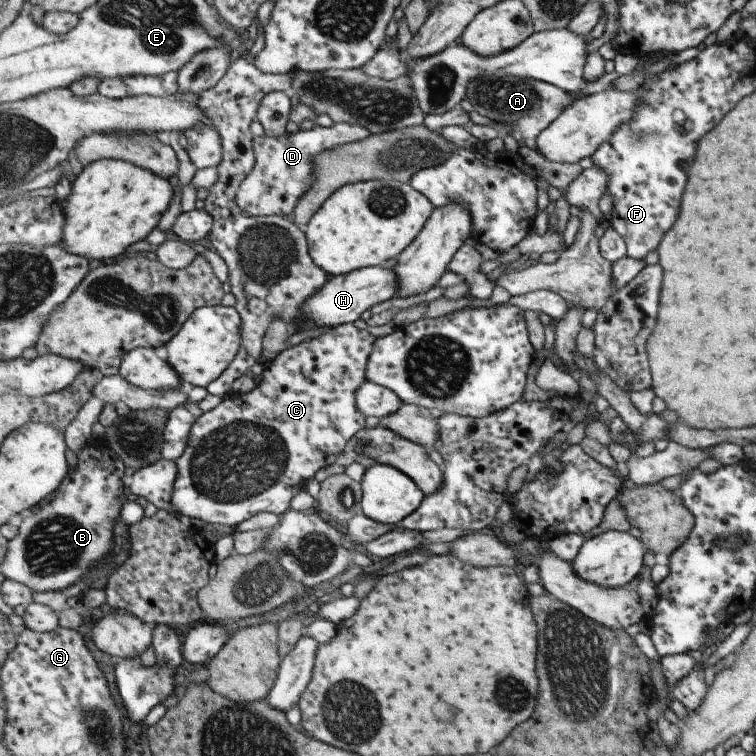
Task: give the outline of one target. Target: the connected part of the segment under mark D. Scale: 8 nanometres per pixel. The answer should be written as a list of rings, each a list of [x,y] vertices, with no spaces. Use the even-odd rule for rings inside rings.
[[[334,123],[332,127],[328,128],[315,124],[308,131],[299,130],[296,133],[285,133],[278,137],[266,135],[254,137],[256,163],[246,182],[245,191],[240,195],[240,207],[254,217],[259,215],[285,215],[286,217],[292,217],[301,198],[312,190],[316,182],[316,174],[314,173],[316,158],[319,155],[323,155],[324,152],[333,151],[342,145],[365,140],[369,135],[371,135],[370,130],[364,126]]]

